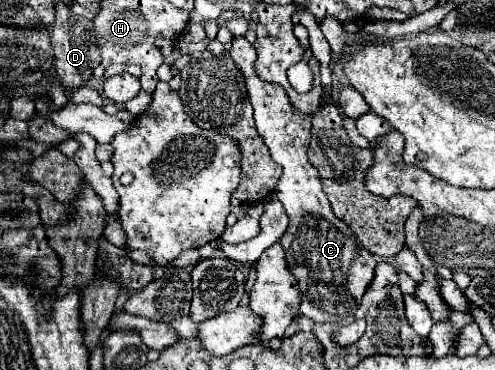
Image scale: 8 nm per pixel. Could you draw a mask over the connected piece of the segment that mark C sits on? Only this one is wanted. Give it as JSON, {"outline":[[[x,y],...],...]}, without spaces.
{"outline":[[[243,36],[233,38],[229,56],[245,78],[257,132],[271,150],[273,160],[283,166],[283,176],[279,178],[275,192],[289,216],[289,228],[283,234],[281,244],[285,248],[289,268],[299,280],[299,290],[303,292],[301,314],[311,318],[313,322],[343,322],[345,318],[353,316],[353,306],[359,304],[369,284],[373,282],[377,260],[367,248],[359,244],[351,228],[335,218],[329,200],[321,190],[319,174],[307,160],[307,144],[311,140],[311,116],[291,106],[283,86],[265,82],[257,76],[253,66],[257,52],[253,44],[249,44]]]}

